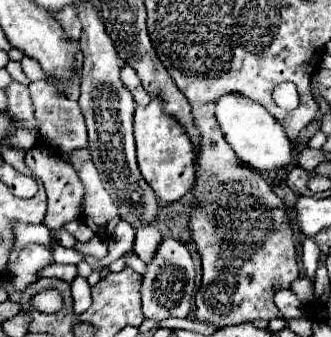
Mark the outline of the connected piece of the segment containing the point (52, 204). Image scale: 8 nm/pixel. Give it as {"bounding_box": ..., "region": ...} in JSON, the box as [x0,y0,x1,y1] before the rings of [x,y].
{"bounding_box":[25,146,83,230],"region":[[[37,146],[37,148],[29,150],[25,162],[27,162],[27,166],[33,170],[33,174],[43,180],[45,190],[47,190],[49,208],[47,208],[47,216],[45,216],[43,224],[45,224],[49,230],[59,230],[65,222],[79,220],[79,218],[81,218],[81,200],[83,200],[83,184],[81,184],[77,172],[73,170],[73,166],[67,164],[67,162],[63,162],[63,160],[55,154],[55,150],[51,150],[49,146]]]}

